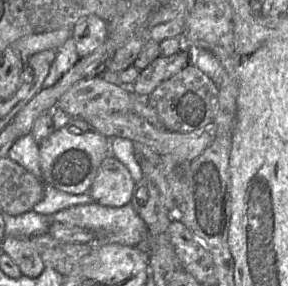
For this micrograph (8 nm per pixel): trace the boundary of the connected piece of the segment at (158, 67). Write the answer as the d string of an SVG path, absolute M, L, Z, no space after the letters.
M183 45L183 49L171 56L159 56L150 63L135 81L135 93L148 97L163 81L169 79L190 64L189 49Z

